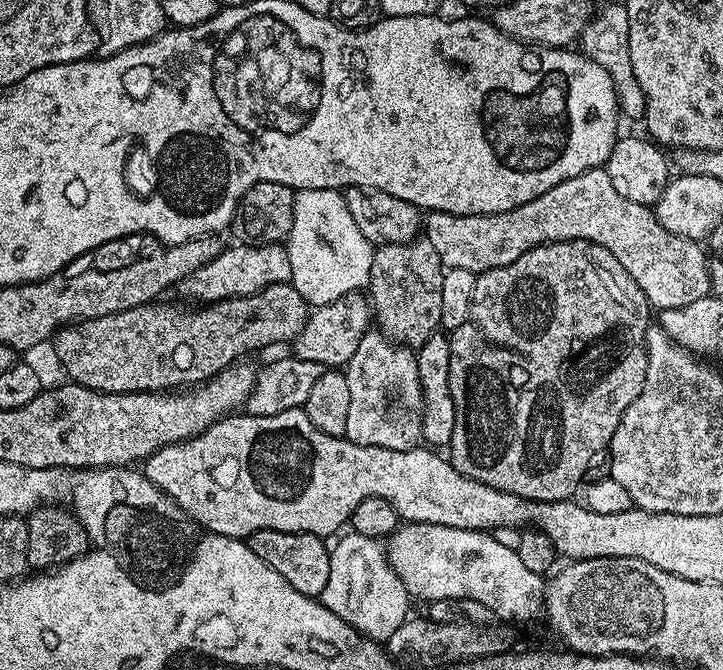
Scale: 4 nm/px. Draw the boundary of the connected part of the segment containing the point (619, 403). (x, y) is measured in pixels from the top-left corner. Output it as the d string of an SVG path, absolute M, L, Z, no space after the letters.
M563 240L562 242L554 242L553 244L537 244L535 248L526 250L526 254L522 254L522 258L514 258L514 262L510 262L506 266L498 266L497 268L491 268L490 270L479 273L476 277L476 285L474 286L474 298L470 302L468 320L462 322L462 326L454 329L450 334L452 341L452 345L450 346L450 398L454 398L454 438L450 445L450 451L452 451L450 453L450 459L452 464L463 476L474 478L486 486L494 486L494 490L506 490L506 494L518 494L527 500L554 502L555 500L567 500L575 497L578 489L584 484L583 475L586 474L587 468L601 455L599 452L603 448L605 451L611 445L614 438L614 430L618 430L620 416L626 414L630 402L634 402L634 398L638 398L638 394L642 394L642 382L646 382L644 335L650 326L648 312L650 313L650 305L644 296L644 291L638 286L638 282L634 282L634 278L630 278L630 274L626 274L626 270L622 270L622 262L618 262L618 258L614 258L614 254L610 254L610 250L606 250L589 240Z

